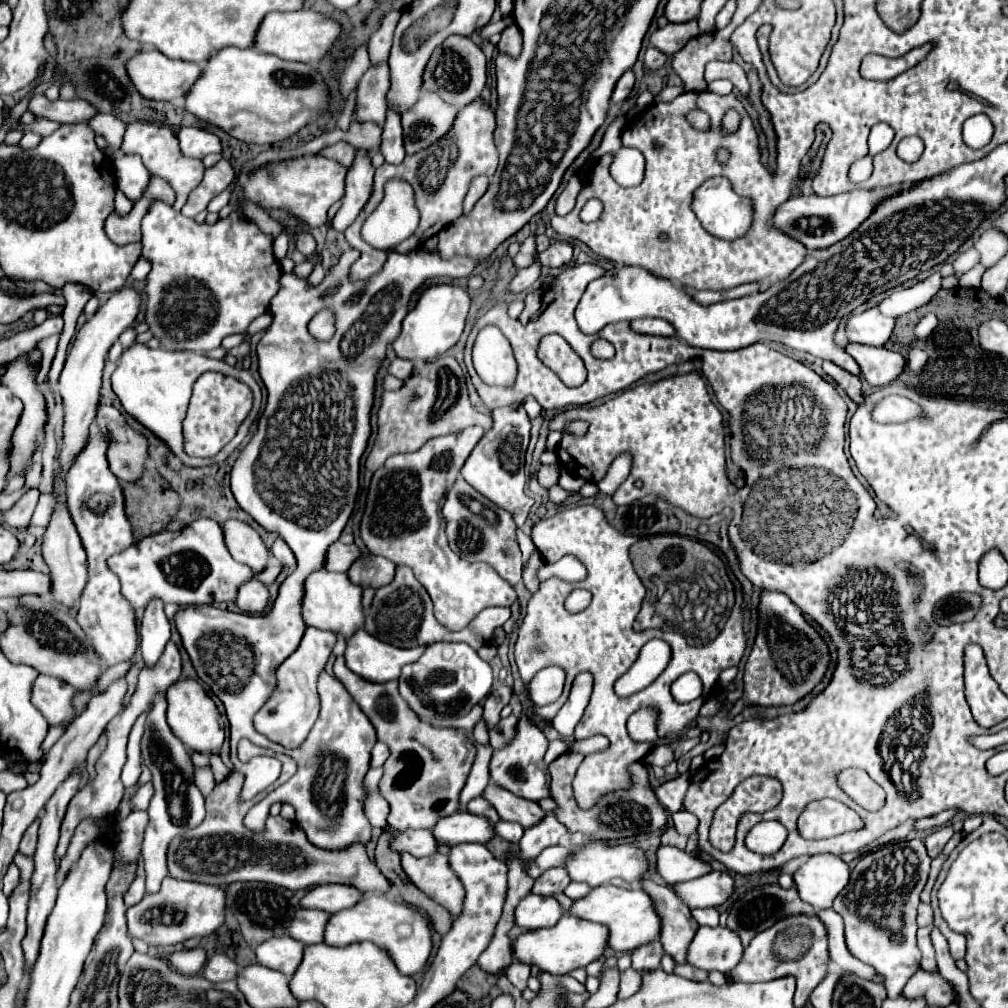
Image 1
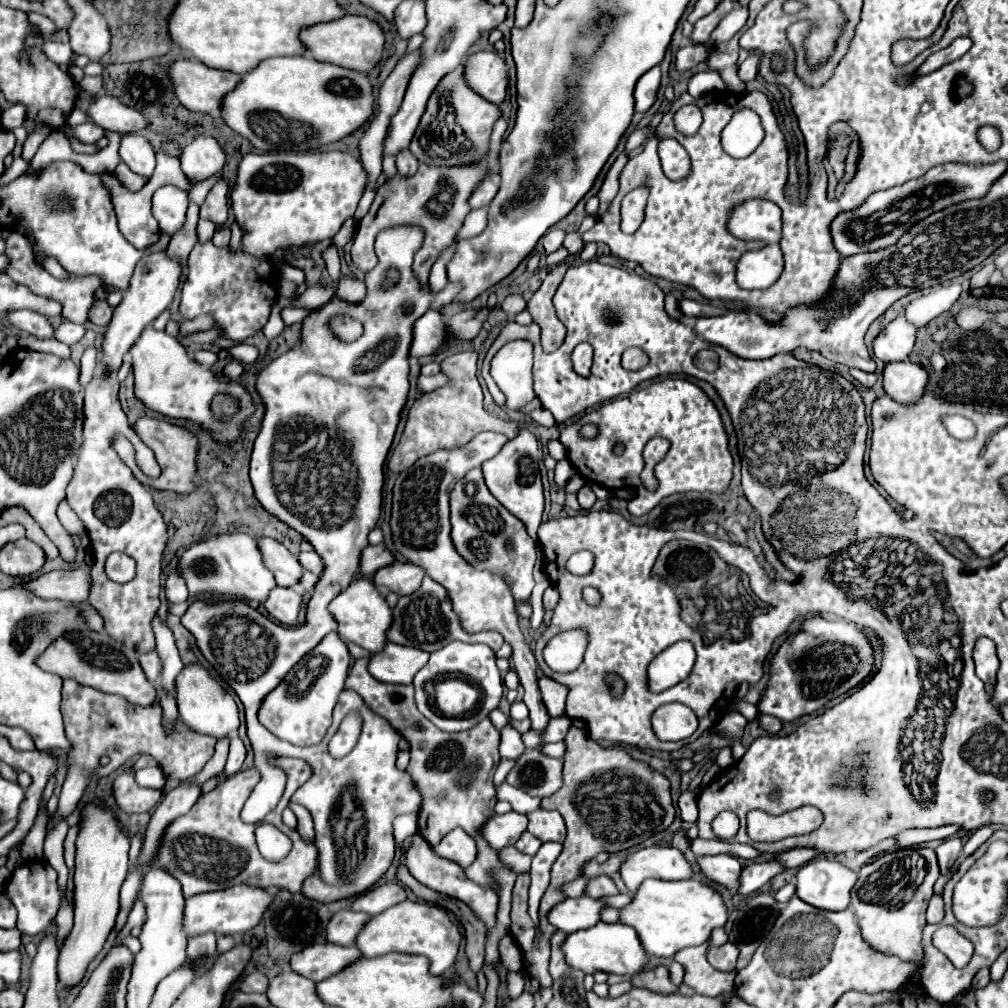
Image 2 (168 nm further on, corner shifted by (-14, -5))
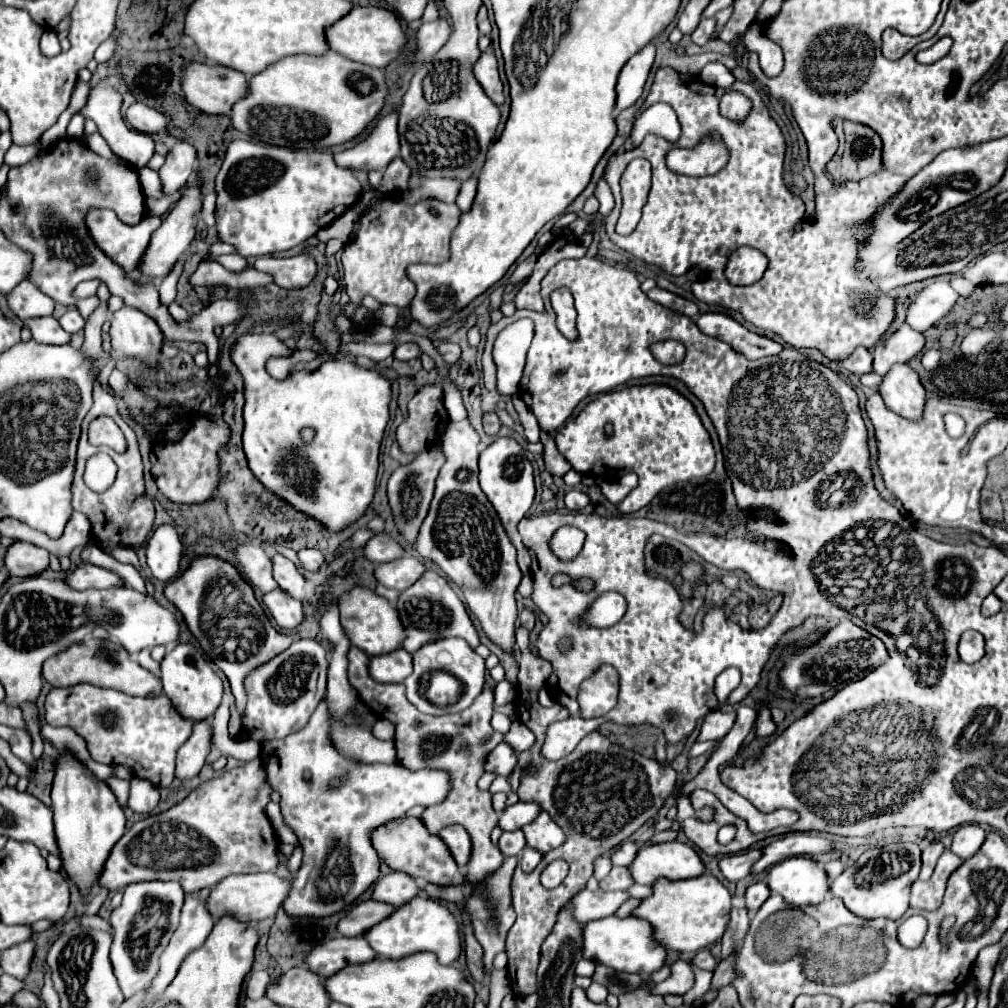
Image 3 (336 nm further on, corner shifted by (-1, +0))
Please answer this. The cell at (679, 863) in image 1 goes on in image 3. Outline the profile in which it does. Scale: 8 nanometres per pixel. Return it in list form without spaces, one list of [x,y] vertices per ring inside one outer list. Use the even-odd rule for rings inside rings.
[[[749,850],[749,852],[741,852],[741,854],[733,854],[733,856],[723,856],[719,860],[719,870],[729,882],[739,882],[741,878],[749,876],[749,868],[759,856],[761,856],[759,850]]]

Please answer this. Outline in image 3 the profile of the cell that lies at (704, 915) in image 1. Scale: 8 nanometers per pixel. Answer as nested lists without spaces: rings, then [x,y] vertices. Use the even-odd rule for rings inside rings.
[[[690,961],[689,964],[695,975],[695,984],[693,988],[683,996],[683,1003],[685,1005],[692,1005],[695,1000],[704,996],[705,992],[710,988],[713,976],[713,972],[705,973],[702,969],[697,968],[692,961]]]

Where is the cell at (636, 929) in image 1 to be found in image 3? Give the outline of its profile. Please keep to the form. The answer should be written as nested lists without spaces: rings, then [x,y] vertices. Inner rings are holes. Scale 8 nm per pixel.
[[[701,874],[681,882],[667,882],[667,878],[659,878],[659,882],[651,888],[653,894],[643,898],[631,916],[647,920],[653,928],[653,940],[657,940],[663,948],[675,952],[697,952],[721,938],[731,910],[731,896],[715,876]]]

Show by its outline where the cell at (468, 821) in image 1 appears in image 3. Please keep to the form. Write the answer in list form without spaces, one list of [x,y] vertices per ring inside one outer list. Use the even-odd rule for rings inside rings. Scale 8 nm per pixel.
[[[517,802],[513,806],[507,806],[501,814],[499,814],[499,820],[497,820],[497,826],[503,830],[503,832],[509,832],[509,830],[519,830],[521,826],[533,822],[533,818],[539,814],[539,806],[533,804],[533,802]]]

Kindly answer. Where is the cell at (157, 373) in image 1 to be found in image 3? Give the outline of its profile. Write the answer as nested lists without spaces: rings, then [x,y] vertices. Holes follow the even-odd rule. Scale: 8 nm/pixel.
[[[123,306],[113,314],[109,334],[113,352],[125,354],[127,358],[141,358],[151,370],[159,366],[163,334],[159,326],[155,326],[155,320],[147,318],[143,312]]]

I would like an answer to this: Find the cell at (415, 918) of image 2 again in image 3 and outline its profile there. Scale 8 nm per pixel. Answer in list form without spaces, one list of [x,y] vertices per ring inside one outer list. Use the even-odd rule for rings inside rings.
[[[415,896],[411,902],[399,906],[391,916],[367,930],[363,938],[367,938],[369,946],[373,946],[379,958],[403,958],[427,950],[437,954],[439,964],[445,966],[457,960],[461,952],[461,928],[457,918],[443,904],[421,896]]]

